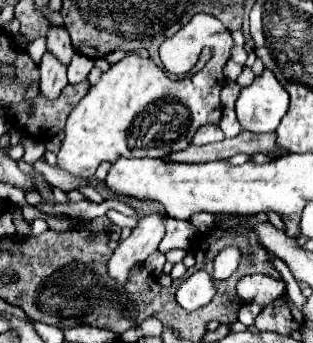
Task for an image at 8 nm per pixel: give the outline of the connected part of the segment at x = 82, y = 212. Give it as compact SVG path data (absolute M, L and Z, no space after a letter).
M109 199L99 204L87 200L81 200L78 204L60 204L60 202L50 204L50 202L44 200L44 202L40 202L36 208L38 208L40 212L44 212L44 214L62 213L87 221L106 215L110 209L119 211L127 216L138 218L134 208L130 204L115 199Z

